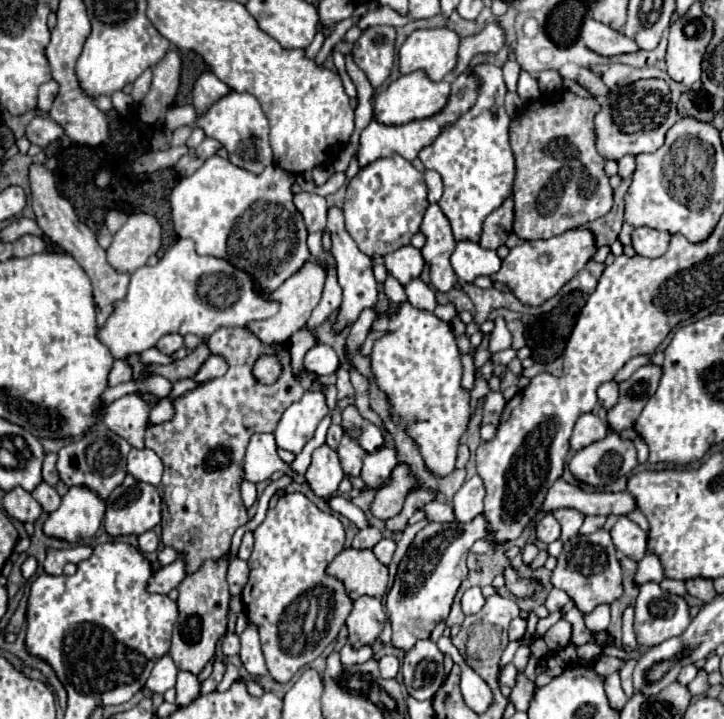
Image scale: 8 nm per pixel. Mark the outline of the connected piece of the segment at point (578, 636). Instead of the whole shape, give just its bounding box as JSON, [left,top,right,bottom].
[566,608,594,646]

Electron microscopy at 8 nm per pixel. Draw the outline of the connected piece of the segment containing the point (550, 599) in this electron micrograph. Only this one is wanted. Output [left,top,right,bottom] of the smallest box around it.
[544,588,568,612]

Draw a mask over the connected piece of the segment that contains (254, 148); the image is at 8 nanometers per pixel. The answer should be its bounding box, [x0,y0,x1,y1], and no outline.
[166,92,272,174]

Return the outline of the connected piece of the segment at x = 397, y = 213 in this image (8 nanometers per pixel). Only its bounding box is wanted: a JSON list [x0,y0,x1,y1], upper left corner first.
[342,154,426,258]

